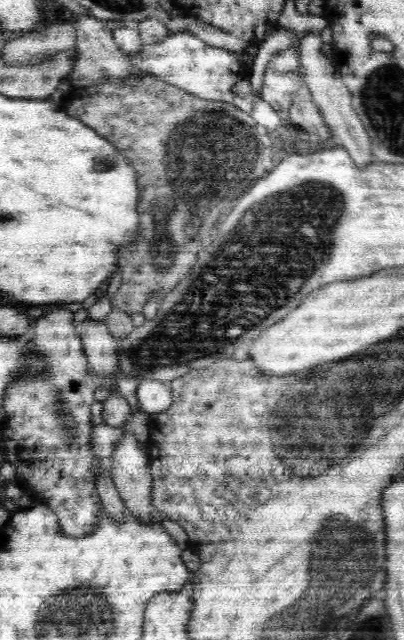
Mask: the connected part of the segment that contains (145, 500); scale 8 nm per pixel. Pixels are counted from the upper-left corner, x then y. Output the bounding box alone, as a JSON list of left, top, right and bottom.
[111,434,156,524]

